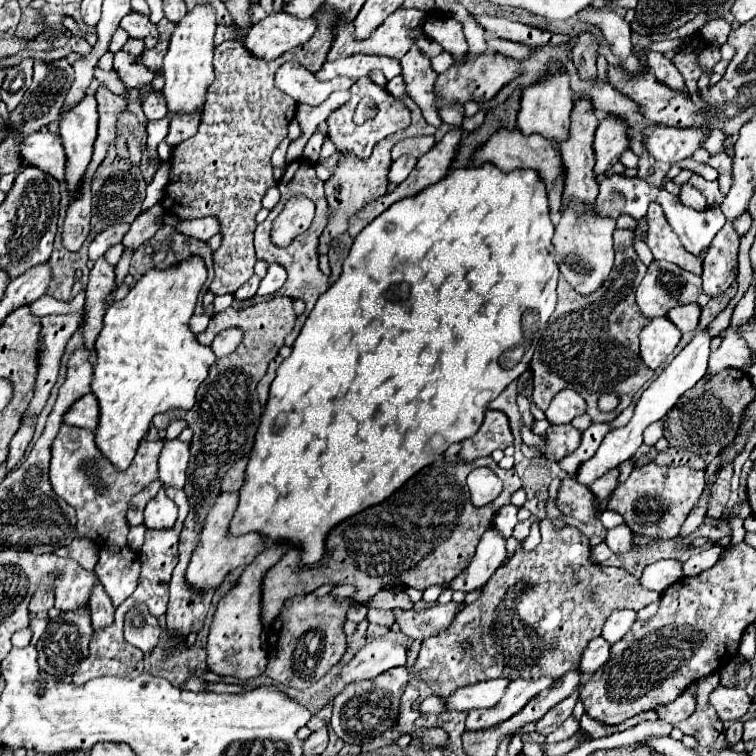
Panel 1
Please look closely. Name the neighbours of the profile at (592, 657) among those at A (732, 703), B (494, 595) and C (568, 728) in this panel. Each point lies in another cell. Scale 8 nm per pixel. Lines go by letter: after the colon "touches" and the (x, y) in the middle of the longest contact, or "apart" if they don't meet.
A: apart
B: touches (586, 647)
C: apart

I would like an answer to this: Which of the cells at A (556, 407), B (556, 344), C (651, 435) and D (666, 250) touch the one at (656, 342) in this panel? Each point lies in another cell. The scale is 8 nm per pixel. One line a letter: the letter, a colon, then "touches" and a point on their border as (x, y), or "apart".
A: apart
B: touches (639, 347)
C: apart
D: apart

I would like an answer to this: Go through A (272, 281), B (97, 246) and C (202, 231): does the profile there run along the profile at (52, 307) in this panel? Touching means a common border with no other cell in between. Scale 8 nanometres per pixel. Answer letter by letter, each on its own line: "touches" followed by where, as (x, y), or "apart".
A: apart
B: apart
C: apart

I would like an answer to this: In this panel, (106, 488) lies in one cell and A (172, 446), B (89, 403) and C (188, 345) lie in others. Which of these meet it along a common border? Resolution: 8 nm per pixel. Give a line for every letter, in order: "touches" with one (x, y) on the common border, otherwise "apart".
A: touches (159, 458)
B: touches (79, 427)
C: touches (107, 457)

